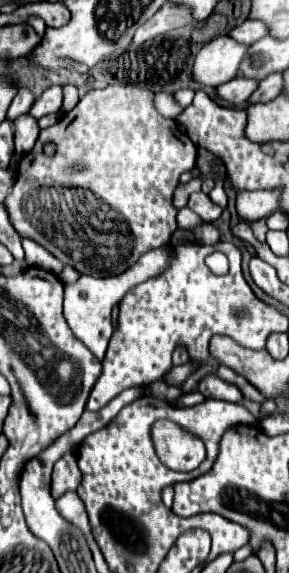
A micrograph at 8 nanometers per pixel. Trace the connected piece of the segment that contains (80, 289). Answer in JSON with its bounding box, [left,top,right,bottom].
[65,245,171,359]

